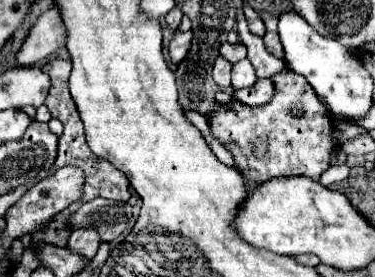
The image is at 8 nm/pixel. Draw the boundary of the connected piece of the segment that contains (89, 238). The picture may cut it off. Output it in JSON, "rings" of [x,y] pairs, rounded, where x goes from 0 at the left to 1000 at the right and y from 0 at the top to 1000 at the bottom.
{"rings":[[[200,827],[179,870],[179,892],[221,935],[248,935],[264,899],[264,877],[269,863],[253,841],[253,827]]]}

